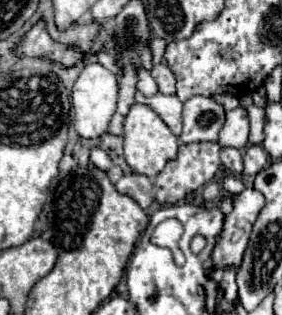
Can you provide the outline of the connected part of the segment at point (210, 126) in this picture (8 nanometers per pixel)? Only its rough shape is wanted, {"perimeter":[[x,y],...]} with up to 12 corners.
{"perimeter":[[190,97],[182,111],[182,143],[216,141],[224,107]]}

